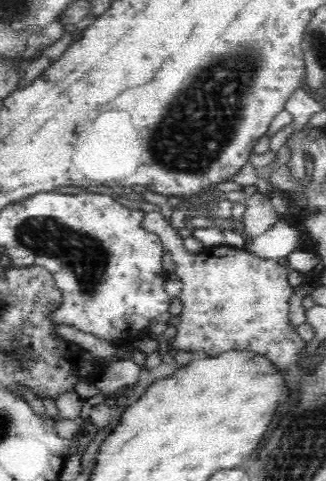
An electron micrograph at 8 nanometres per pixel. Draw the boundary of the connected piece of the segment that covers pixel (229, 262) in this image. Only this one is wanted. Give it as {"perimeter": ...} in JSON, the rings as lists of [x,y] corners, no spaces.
{"perimeter":[[[160,212],[146,213],[143,220],[144,230],[155,233],[160,238],[165,252],[170,252],[174,258],[175,273],[182,281],[179,299],[183,305],[180,324],[177,327],[172,345],[174,351],[190,351],[194,358],[217,356],[225,351],[246,350],[265,355],[266,359],[289,377],[297,376],[299,370],[299,355],[305,350],[307,342],[302,340],[295,328],[290,325],[290,297],[294,295],[294,286],[288,282],[288,265],[281,265],[276,260],[259,259],[246,250],[232,246],[207,247],[198,254],[192,254],[184,248],[183,239],[178,231],[166,221]]]}

